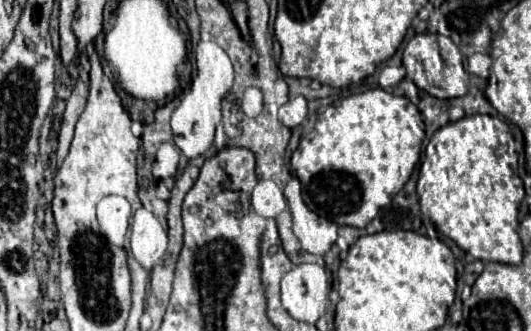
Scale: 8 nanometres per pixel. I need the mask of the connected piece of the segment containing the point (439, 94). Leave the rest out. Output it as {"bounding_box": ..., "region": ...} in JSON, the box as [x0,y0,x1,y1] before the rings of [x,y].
{"bounding_box":[403,32,469,100],"region":[[[429,32],[413,36],[403,50],[403,66],[405,66],[407,78],[411,78],[417,88],[425,90],[427,94],[435,98],[447,100],[447,98],[457,98],[457,96],[467,94],[469,76],[463,70],[461,52],[453,44],[453,40],[447,36],[429,34]]]}

